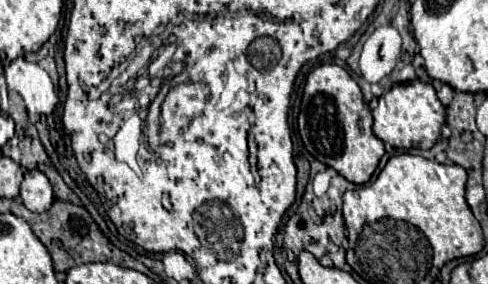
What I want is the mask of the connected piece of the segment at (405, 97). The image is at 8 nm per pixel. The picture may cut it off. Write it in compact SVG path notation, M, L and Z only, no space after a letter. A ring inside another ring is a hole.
M416 79L412 83L394 85L384 95L384 101L380 99L372 115L374 135L384 143L400 149L430 149L440 139L440 127L446 121L446 107L440 103L430 83L422 83Z

